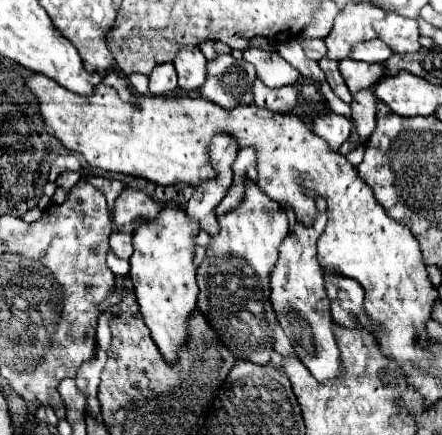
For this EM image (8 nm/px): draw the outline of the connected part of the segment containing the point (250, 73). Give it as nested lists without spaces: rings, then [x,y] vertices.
[[[220,54],[216,60],[208,62],[208,76],[200,94],[210,102],[224,108],[236,108],[242,104],[254,104],[252,82],[256,80],[256,70],[244,60],[236,60],[232,54]]]

